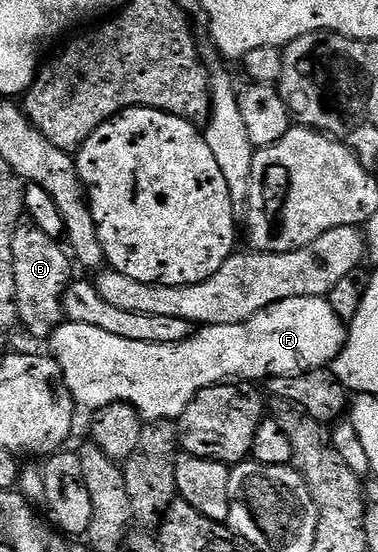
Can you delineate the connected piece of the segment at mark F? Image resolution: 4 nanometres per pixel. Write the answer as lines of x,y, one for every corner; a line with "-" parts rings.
306,295
305,297
289,297
289,301
277,301
269,309
265,309
261,313
257,313
249,321
238,323
237,325
217,325
216,327
205,327
196,330
191,338
181,341
180,343
146,343
145,341
128,341
126,337
117,337
113,333
105,333
105,329
96,329
93,325
81,325
80,323
64,323
55,330
49,340
50,354
61,365
61,373
63,374
63,384
69,389
69,393
74,397
76,404
80,408
91,407
90,409
98,409
108,407
114,403
128,403
130,407
136,407
139,414
144,420
154,421
156,419
169,419
178,421
185,413
185,409
197,397
197,393
201,393
205,389
215,387
218,383
228,381
266,381
276,379
277,377
285,377
286,375
303,375
307,371
326,368
328,365
334,364
336,357
343,352
343,347
347,344
348,328
345,326
344,320
331,307
330,302
326,298
317,295

